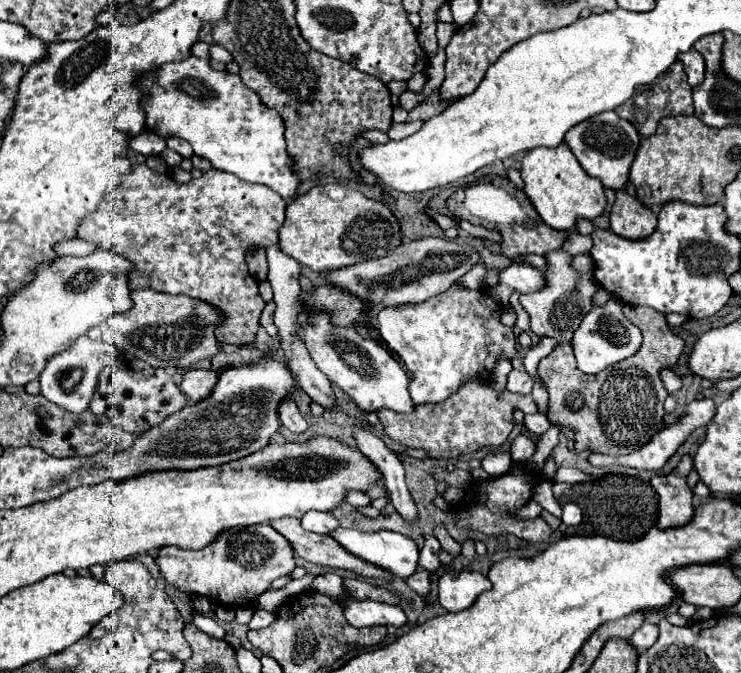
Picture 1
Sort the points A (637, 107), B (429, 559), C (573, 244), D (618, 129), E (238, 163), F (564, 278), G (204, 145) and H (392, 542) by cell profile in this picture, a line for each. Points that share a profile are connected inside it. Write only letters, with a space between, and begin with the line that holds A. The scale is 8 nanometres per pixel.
A
B
C
D
E G
F
H

